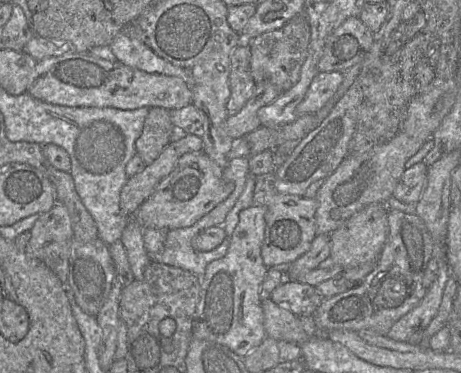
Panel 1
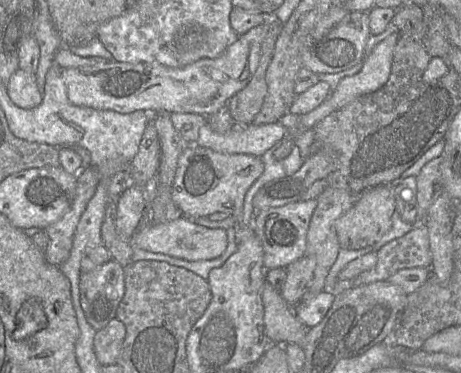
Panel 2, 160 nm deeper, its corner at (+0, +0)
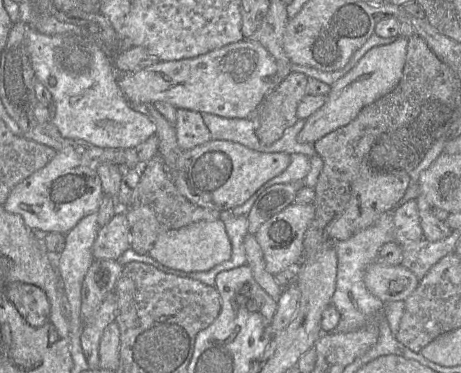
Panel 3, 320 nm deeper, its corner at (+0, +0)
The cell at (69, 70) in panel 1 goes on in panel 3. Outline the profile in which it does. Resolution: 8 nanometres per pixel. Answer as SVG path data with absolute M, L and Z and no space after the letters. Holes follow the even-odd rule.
M254 38L243 39L239 42L231 43L221 48L212 50L205 54L193 58L180 59L174 61L158 61L157 63L138 70L136 72L126 72L118 74L118 85L124 96L130 103L155 103L167 102L174 107L189 109L202 113L215 114L225 118L248 118L253 116L267 97L267 95L275 89L275 75L277 73L277 64L275 59L267 51L267 49Z

